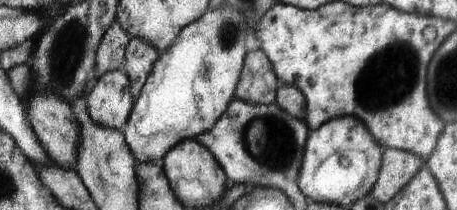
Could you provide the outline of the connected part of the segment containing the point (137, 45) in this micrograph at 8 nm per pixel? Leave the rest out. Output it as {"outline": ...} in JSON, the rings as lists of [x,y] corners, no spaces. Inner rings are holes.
{"outline":[[[133,36],[127,44],[125,57],[123,70],[128,75],[131,91],[136,99],[159,59],[159,53],[148,41]]]}

